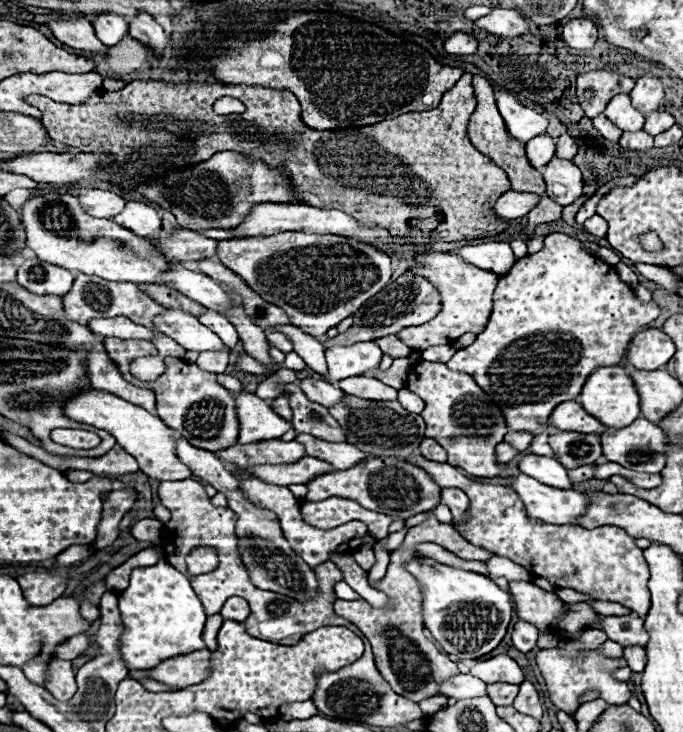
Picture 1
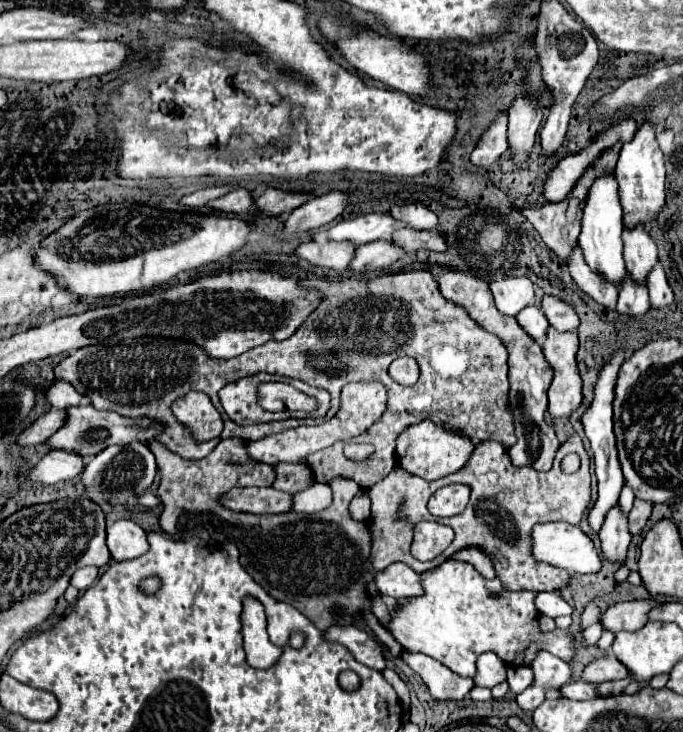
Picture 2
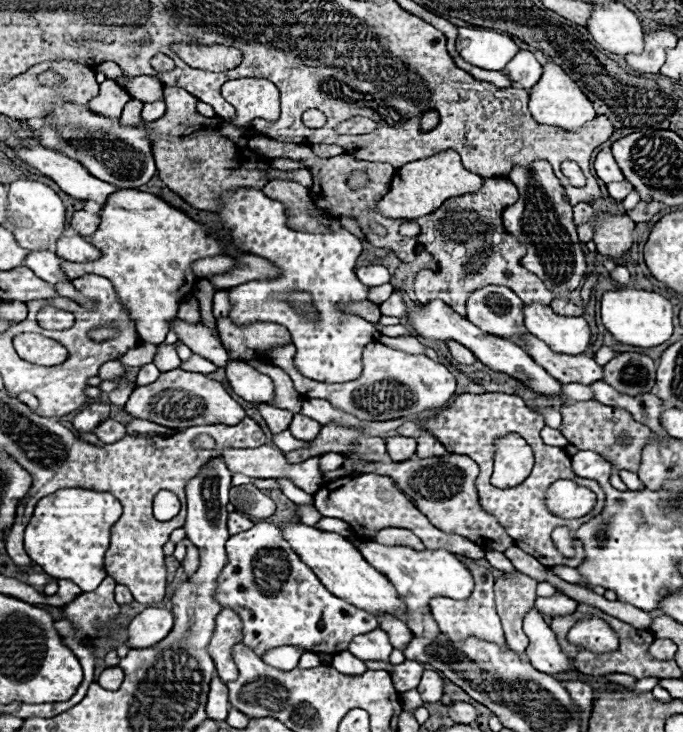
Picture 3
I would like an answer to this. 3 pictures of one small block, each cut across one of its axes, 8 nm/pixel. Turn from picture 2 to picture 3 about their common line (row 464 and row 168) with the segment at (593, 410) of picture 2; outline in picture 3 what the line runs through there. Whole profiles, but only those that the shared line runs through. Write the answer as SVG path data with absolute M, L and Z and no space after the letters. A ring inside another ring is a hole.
M602 150L598 152L596 156L596 162L594 162L594 168L596 168L596 176L602 180L602 182L614 182L614 180L624 180L614 156L610 150Z

